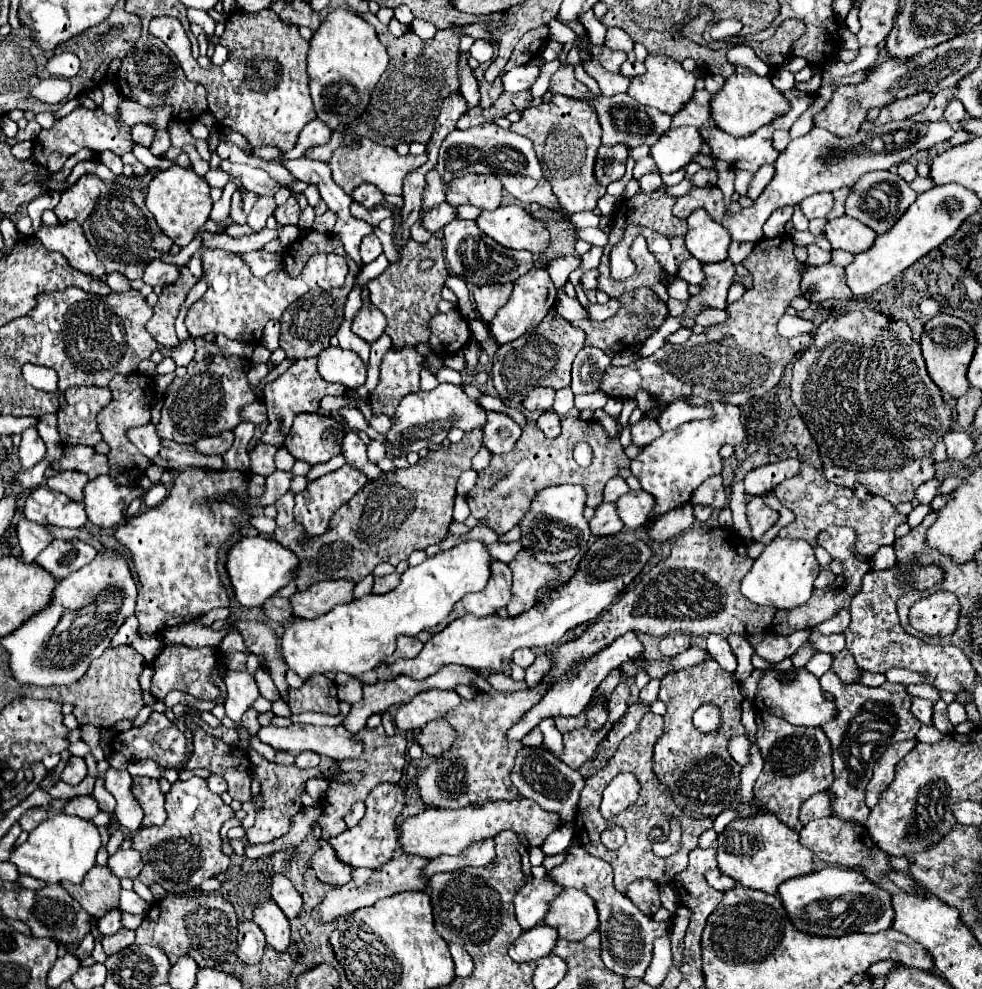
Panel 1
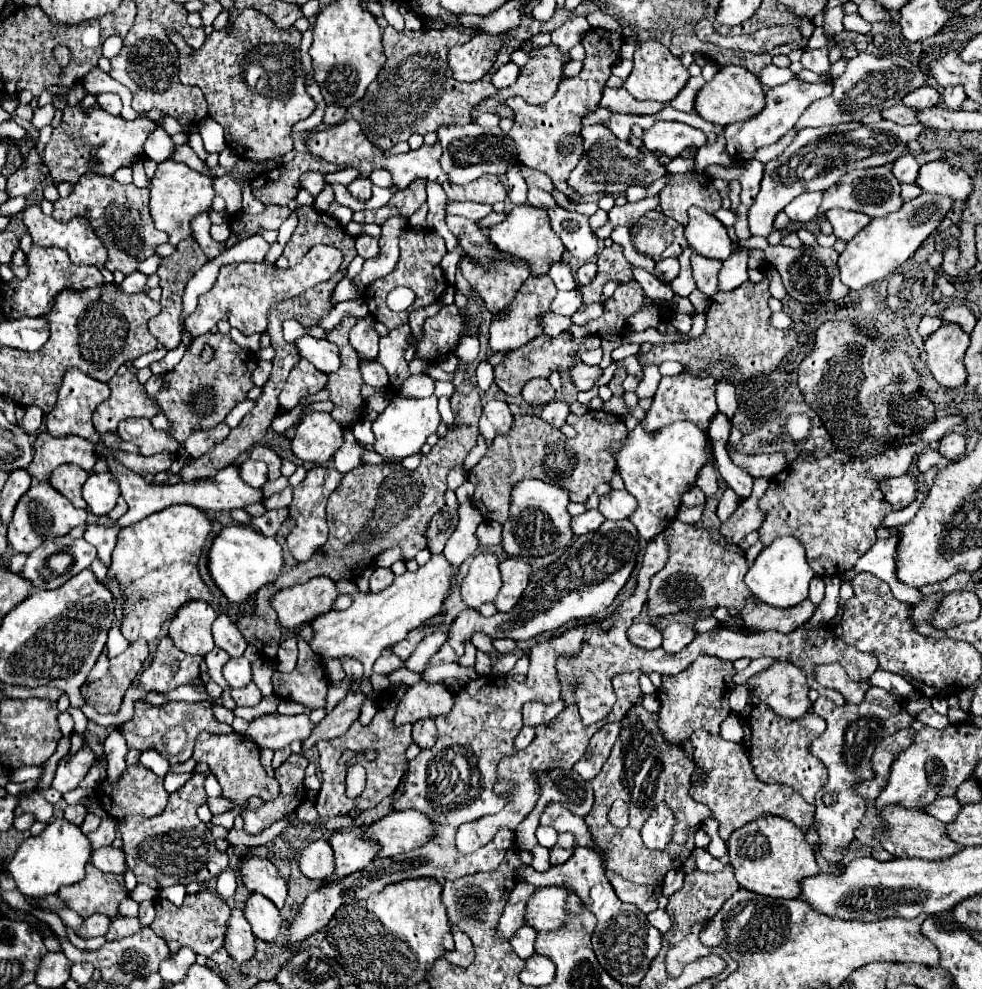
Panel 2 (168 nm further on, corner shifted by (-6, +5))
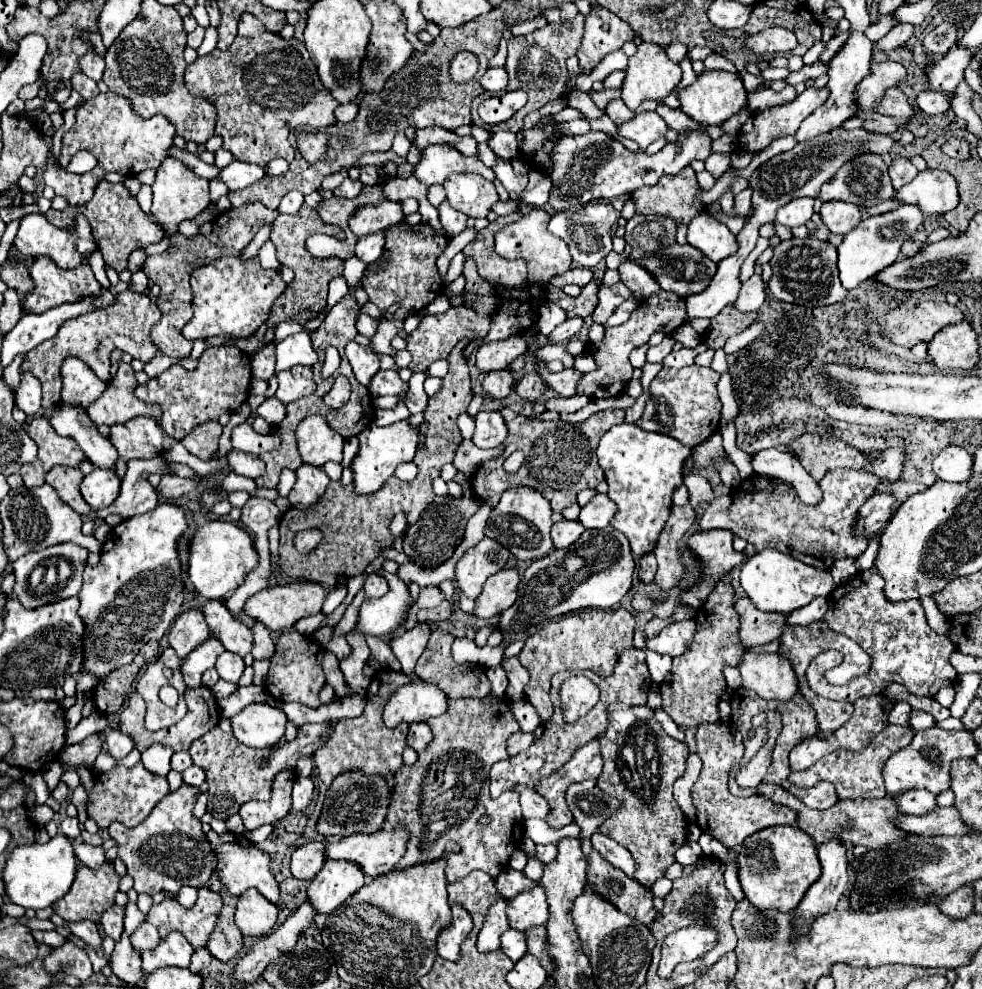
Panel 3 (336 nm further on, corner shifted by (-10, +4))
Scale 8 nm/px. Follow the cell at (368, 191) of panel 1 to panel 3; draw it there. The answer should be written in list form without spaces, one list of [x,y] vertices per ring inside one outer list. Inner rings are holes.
[[[346,178],[336,190],[332,190],[332,194],[334,196],[342,196],[342,198],[354,198],[354,196],[358,196],[360,190],[362,190],[362,184],[358,180]]]

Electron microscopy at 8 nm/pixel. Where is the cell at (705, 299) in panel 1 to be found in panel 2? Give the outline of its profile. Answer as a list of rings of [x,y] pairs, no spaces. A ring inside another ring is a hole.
[[[692,253],[692,271],[694,271],[696,285],[710,299],[718,293],[718,273],[720,273],[720,267],[722,267],[722,261],[706,259],[706,257],[698,255],[698,253]]]

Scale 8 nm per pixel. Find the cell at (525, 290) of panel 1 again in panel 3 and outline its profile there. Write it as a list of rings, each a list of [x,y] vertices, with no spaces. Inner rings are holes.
[[[510,336],[510,340],[482,344],[476,352],[476,366],[480,372],[506,370],[518,356],[526,352],[524,336]]]

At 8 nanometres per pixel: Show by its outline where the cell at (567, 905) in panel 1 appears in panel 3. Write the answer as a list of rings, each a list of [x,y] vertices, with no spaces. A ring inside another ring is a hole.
[[[534,886],[526,892],[520,892],[508,900],[506,908],[508,924],[514,930],[526,930],[530,926],[544,926],[548,920],[548,910],[546,910],[546,894],[542,886]]]

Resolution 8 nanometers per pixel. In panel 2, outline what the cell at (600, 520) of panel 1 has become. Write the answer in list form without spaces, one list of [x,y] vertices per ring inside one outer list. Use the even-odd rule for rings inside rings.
[[[588,509],[584,515],[572,517],[572,527],[574,527],[576,535],[584,535],[584,533],[596,531],[604,521],[606,521],[606,517],[598,509]]]

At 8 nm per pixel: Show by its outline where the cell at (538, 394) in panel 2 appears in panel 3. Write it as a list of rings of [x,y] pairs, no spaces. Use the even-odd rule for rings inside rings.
[[[532,372],[532,374],[520,376],[518,382],[514,384],[514,390],[520,398],[536,402],[548,388],[546,388],[546,384],[542,384],[542,378],[536,372]]]

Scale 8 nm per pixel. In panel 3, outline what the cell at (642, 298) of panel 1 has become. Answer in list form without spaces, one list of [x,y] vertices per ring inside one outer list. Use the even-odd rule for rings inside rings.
[[[616,282],[612,286],[602,284],[598,288],[598,306],[596,306],[594,314],[592,314],[594,322],[604,324],[608,320],[610,312],[614,312],[614,308],[618,304],[622,304],[622,300],[628,300],[628,298],[630,298],[630,292],[628,292],[628,288],[624,284],[620,284],[620,282]]]

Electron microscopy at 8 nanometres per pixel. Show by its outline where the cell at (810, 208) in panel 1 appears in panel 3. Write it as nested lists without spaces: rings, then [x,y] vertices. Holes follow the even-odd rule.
[[[794,198],[792,202],[788,202],[786,206],[778,208],[776,212],[776,222],[784,224],[784,226],[802,226],[812,218],[812,198]]]

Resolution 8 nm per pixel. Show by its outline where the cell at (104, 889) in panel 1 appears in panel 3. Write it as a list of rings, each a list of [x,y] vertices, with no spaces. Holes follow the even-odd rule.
[[[104,862],[96,870],[78,866],[70,892],[62,896],[62,900],[54,902],[52,910],[68,922],[92,920],[98,924],[102,912],[114,904],[118,880],[120,876],[110,862]]]

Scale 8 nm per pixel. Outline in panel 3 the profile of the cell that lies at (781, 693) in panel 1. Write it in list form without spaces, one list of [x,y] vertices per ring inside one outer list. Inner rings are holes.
[[[744,652],[738,672],[742,676],[742,688],[754,690],[764,700],[790,700],[798,690],[798,678],[792,664],[778,652]]]

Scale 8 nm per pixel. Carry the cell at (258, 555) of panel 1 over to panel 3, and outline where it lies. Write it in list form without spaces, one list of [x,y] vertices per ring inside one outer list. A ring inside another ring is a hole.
[[[214,520],[200,526],[190,540],[188,578],[194,590],[206,598],[226,600],[244,582],[246,574],[258,564],[258,552],[252,546],[252,538],[238,524],[228,520]]]

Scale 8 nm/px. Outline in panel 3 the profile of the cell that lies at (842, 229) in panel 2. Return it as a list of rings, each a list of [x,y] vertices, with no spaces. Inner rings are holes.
[[[844,200],[824,202],[820,208],[820,218],[834,234],[850,232],[862,220],[860,208],[850,202],[844,202]]]

